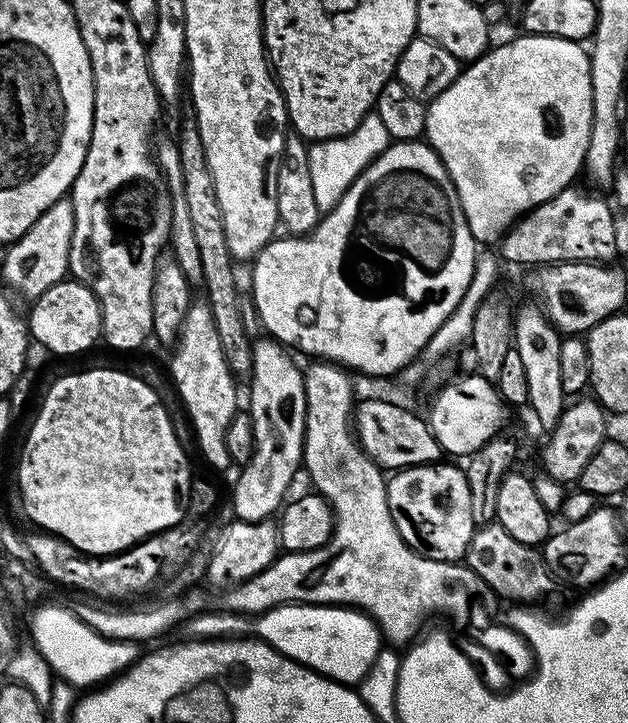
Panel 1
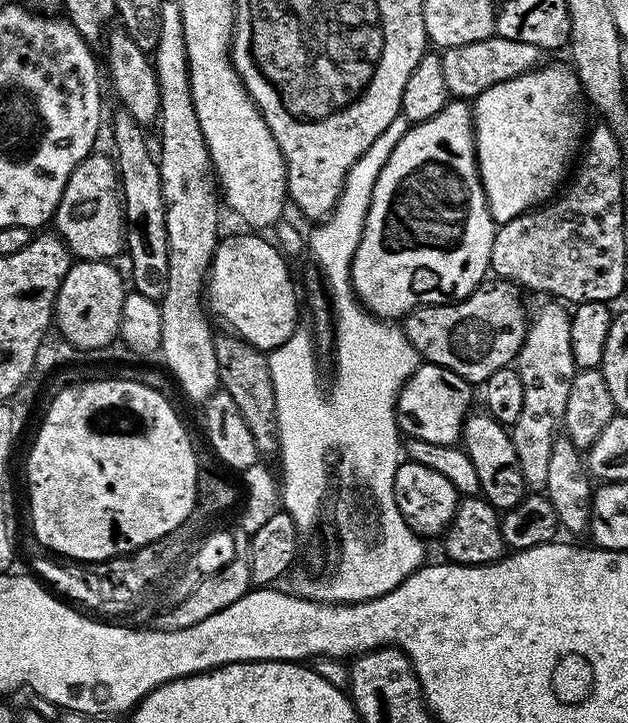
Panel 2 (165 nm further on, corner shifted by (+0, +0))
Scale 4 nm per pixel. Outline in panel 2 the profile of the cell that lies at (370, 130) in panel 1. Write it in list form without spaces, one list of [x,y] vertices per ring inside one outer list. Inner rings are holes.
[[[398,115],[394,118],[394,122],[390,122],[390,126],[386,126],[386,130],[382,130],[382,134],[378,134],[378,138],[374,138],[374,142],[370,142],[370,150],[366,150],[366,154],[362,154],[362,158],[358,158],[358,162],[350,166],[336,205],[322,222],[313,227],[316,229],[309,234],[308,238],[306,236],[307,251],[311,252],[316,248],[310,256],[313,261],[320,263],[320,272],[324,280],[332,276],[332,280],[340,284],[340,280],[344,280],[344,272],[352,272],[354,250],[362,238],[364,219],[374,194],[374,182],[378,182],[378,174],[382,174],[382,166],[386,166],[386,158],[390,158],[394,146],[402,142],[409,127],[403,115]]]

